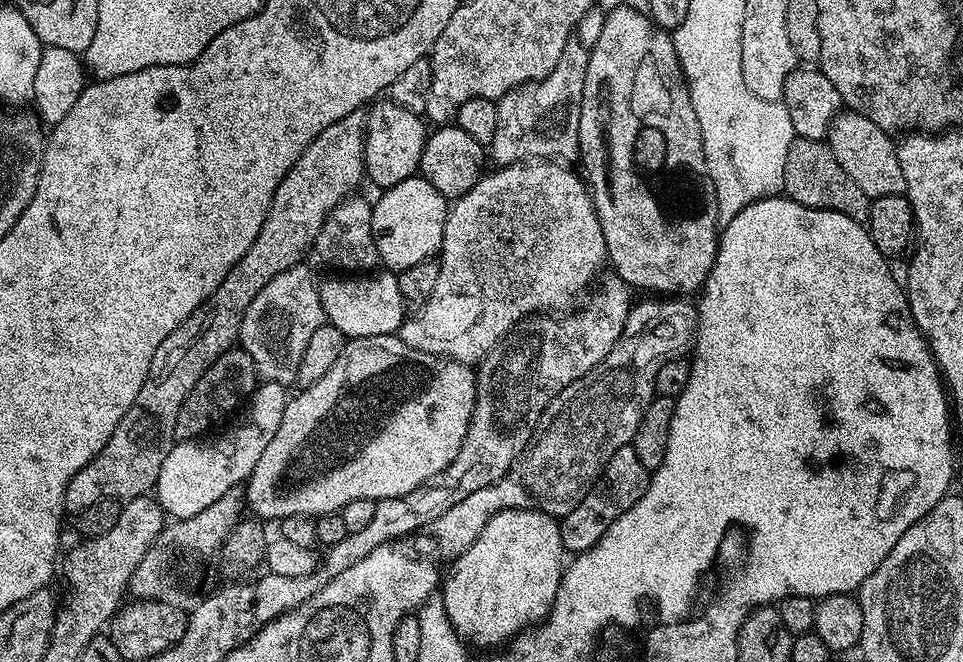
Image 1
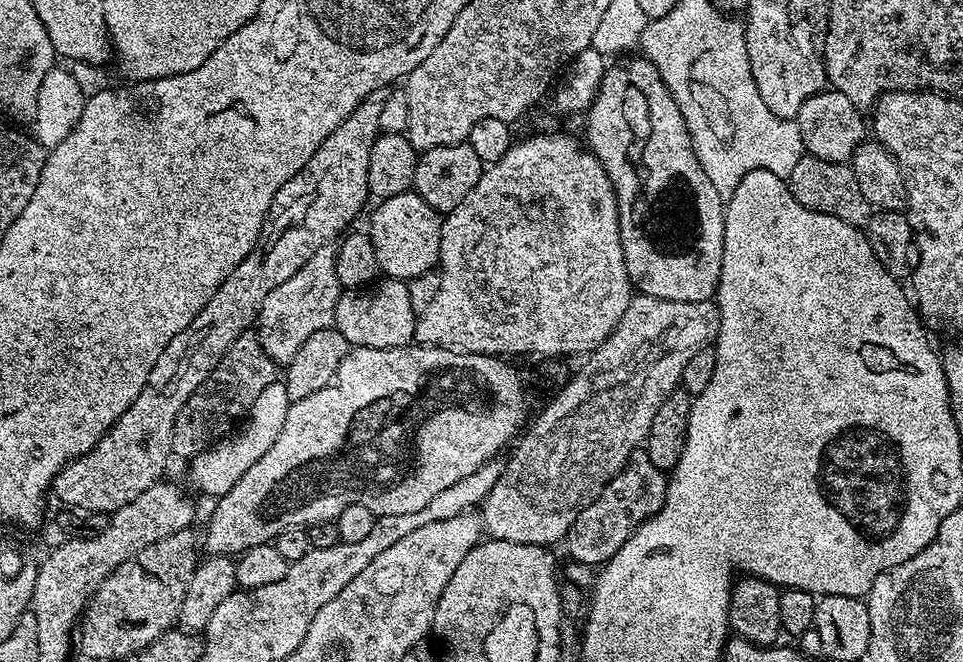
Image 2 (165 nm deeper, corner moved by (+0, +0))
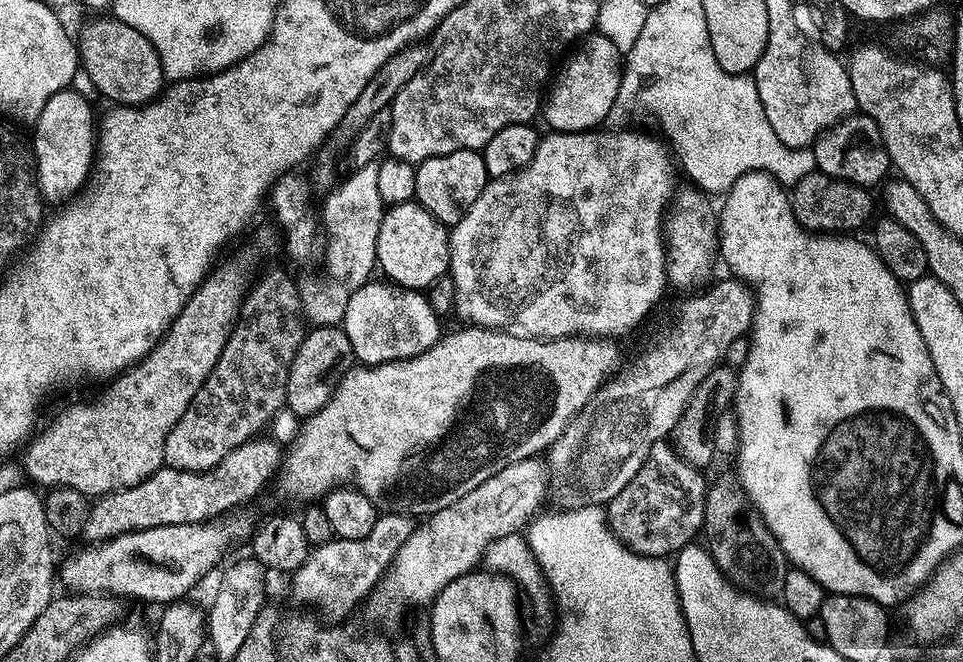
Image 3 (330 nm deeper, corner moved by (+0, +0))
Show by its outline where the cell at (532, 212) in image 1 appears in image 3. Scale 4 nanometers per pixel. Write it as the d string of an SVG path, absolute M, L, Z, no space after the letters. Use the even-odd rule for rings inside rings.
M593 130L593 131L590 131L590 132L554 132L554 131L549 131L549 132L548 132L548 133L547 133L547 135L548 135L548 136L547 136L547 135L545 135L545 136L544 136L544 137L543 137L543 139L541 139L541 142L540 142L540 145L538 145L538 146L537 146L537 148L536 148L536 149L535 149L535 150L534 150L534 158L533 158L533 159L532 159L532 160L531 160L531 162L529 162L529 164L528 164L528 165L527 165L527 166L525 166L525 168L520 168L520 169L519 169L519 170L517 170L517 172L512 172L512 173L511 173L511 174L510 174L510 175L508 175L508 176L498 176L498 177L495 177L495 178L492 178L492 179L489 179L489 182L488 182L488 185L487 185L487 186L486 186L486 187L485 187L485 188L484 188L484 189L483 189L483 190L482 190L482 194L478 194L478 202L474 202L474 206L470 206L470 210L466 210L466 214L465 214L465 215L464 215L464 217L462 217L462 219L460 219L460 221L459 221L459 222L458 222L458 223L456 223L456 224L453 224L453 225L451 225L451 228L450 228L450 235L449 235L449 238L448 238L448 263L449 263L449 265L450 265L450 275L451 275L451 278L452 278L452 281L453 281L453 282L454 282L454 286L455 286L455 287L456 287L456 302L455 302L455 305L454 305L454 312L455 312L455 315L457 315L457 314L458 314L458 315L460 315L460 316L461 316L461 318L462 318L462 319L464 319L464 320L461 320L461 321L464 321L464 322L467 322L467 323L468 323L468 324L469 324L469 325L472 325L472 326L479 326L479 327L481 327L481 328L490 328L490 329L493 329L493 330L519 330L519 331L520 331L520 332L521 332L521 333L523 333L523 335L525 335L525 336L531 336L531 337L533 337L533 338L543 338L543 339L545 339L545 340L559 340L559 339L561 339L561 338L567 338L567 337L570 337L570 336L578 336L578 337L581 337L581 338L616 338L616 337L612 337L612 336L624 336L624 335L626 335L626 334L627 334L627 332L632 332L632 331L634 331L634 330L635 330L635 328L636 328L636 327L638 327L638 326L639 326L639 324L640 324L640 323L642 323L642 322L643 322L643 320L644 320L644 319L646 319L646 318L647 318L647 316L648 316L648 315L650 315L650 314L651 314L651 312L652 312L652 307L654 307L654 306L655 306L655 304L656 304L656 303L658 303L658 302L659 302L659 300L660 300L660 295L662 295L662 294L663 294L663 292L664 292L664 288L665 288L665 289L666 289L666 273L665 273L665 271L664 271L664 262L665 262L665 259L666 259L666 253L665 253L665 251L664 251L664 237L663 237L663 235L662 235L662 217L663 217L663 216L664 216L664 215L665 215L665 212L666 212L666 205L667 205L667 204L668 204L668 203L669 203L669 200L670 200L670 191L669 191L669 192L668 192L668 172L667 172L667 168L668 168L668 156L669 156L669 160L670 160L670 154L669 154L669 151L668 151L668 150L667 150L667 149L666 149L666 148L665 148L665 145L664 145L664 144L663 144L663 143L661 143L661 144L662 144L662 145L660 145L660 144L659 144L659 142L658 142L658 141L656 141L656 140L655 140L655 138L654 138L654 137L652 137L652 136L643 136L643 134L642 134L642 133L640 133L640 132L604 132L604 131L605 131L605 130Z

